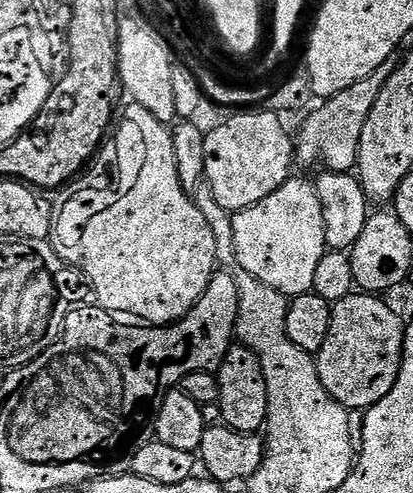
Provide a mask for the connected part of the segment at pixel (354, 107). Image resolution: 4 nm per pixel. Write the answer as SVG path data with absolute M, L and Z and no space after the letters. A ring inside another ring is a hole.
M394 62L382 63L372 75L365 77L365 81L357 81L357 85L349 85L349 89L337 93L332 99L320 102L319 108L316 106L306 116L308 119L304 121L299 135L297 131L296 160L300 164L303 162L307 167L319 167L318 169L323 171L354 172L359 161L361 129L365 129L365 121L369 121L369 113L385 85L385 81L389 81L395 68Z

